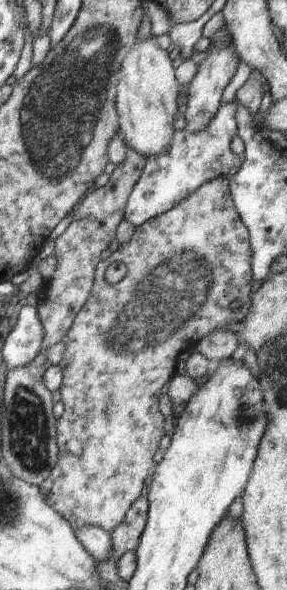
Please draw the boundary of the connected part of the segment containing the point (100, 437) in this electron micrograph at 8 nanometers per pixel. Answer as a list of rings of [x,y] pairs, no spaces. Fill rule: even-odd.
[[[228,177],[214,178],[208,183],[201,185],[194,193],[191,193],[186,199],[177,203],[171,210],[159,215],[158,217],[149,219],[142,225],[135,226],[135,232],[132,237],[119,248],[112,252],[110,257],[98,262],[93,288],[90,297],[82,306],[82,309],[73,319],[71,328],[67,331],[66,337],[62,343],[65,345],[65,352],[59,362],[60,369],[63,373],[64,381],[60,390],[62,395],[62,403],[64,403],[64,415],[58,419],[58,447],[60,447],[60,457],[56,467],[52,469],[50,477],[44,480],[44,483],[39,485],[40,493],[44,501],[59,513],[76,531],[82,525],[93,525],[111,532],[122,521],[126,515],[128,508],[140,497],[145,494],[146,485],[144,481],[152,476],[155,472],[156,463],[153,460],[154,453],[157,452],[158,442],[162,439],[164,433],[165,417],[158,408],[158,400],[162,396],[162,387],[166,383],[170,383],[175,376],[177,357],[183,351],[190,350],[197,345],[200,338],[206,337],[215,329],[232,330],[235,334],[240,335],[244,329],[246,314],[250,311],[252,285],[254,285],[253,273],[251,272],[251,247],[249,244],[249,231],[241,220],[233,197],[229,188]],[[114,261],[122,261],[127,267],[125,277],[117,284],[110,284],[104,278],[106,268]],[[68,441],[80,441],[82,445],[82,453],[74,455],[72,451],[68,451]]]

